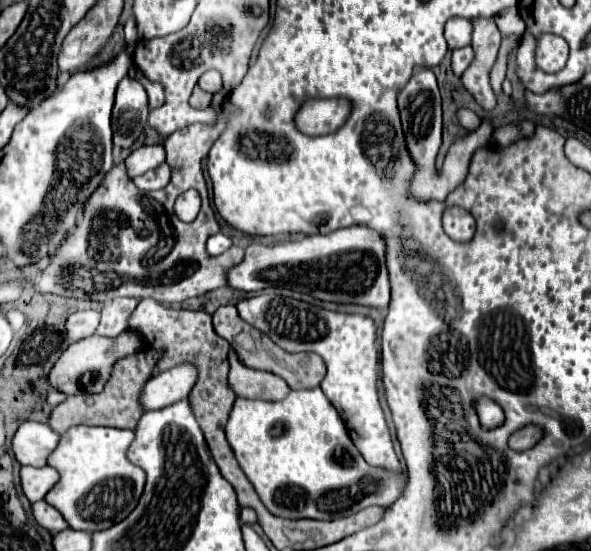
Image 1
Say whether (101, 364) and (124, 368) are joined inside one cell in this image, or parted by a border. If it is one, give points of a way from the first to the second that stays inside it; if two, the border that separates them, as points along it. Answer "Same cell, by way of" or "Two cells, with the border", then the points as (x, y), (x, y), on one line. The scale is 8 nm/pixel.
Two cells, with the border (67, 396), (100, 393), (110, 379), (110, 374), (116, 360), (145, 349)

